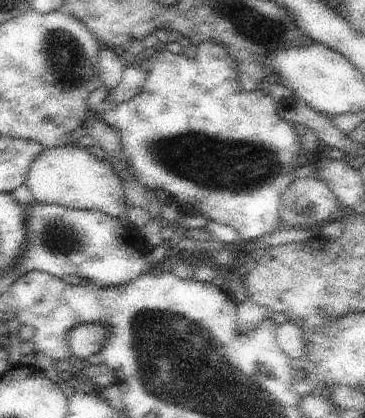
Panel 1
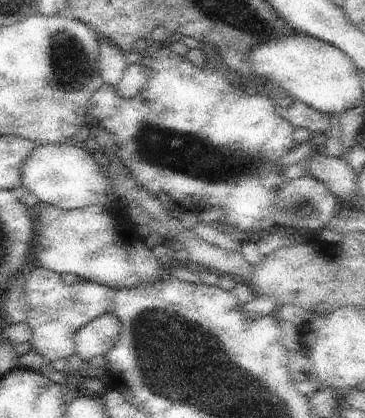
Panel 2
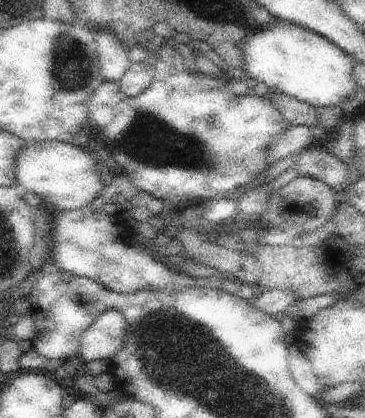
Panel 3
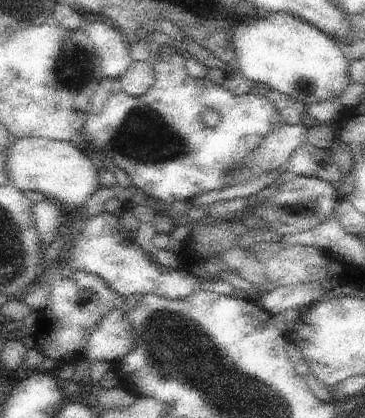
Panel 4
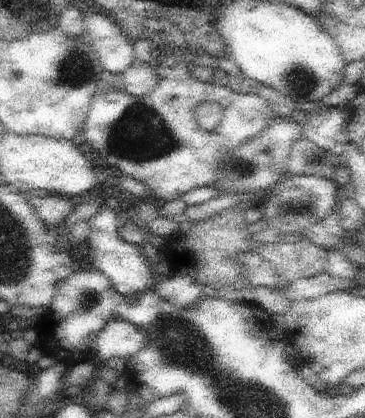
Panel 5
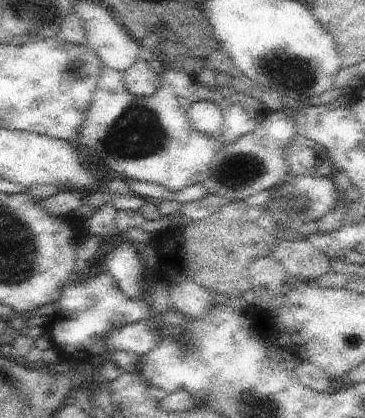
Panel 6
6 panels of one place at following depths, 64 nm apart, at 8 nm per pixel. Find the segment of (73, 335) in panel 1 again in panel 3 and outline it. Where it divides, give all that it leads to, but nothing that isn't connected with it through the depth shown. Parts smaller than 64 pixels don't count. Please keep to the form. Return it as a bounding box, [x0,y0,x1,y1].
[79,310,129,364]

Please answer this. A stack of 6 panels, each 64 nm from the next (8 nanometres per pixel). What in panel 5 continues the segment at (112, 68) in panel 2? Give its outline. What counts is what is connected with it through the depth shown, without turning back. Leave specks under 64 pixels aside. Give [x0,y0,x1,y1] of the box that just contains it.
[83,12,135,74]

